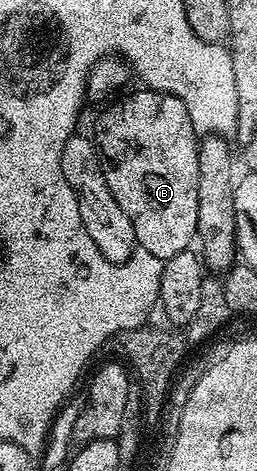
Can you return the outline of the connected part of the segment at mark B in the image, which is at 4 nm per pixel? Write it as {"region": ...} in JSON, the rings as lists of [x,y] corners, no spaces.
{"region":[[[139,88],[128,97],[120,96],[116,105],[106,106],[108,109],[95,125],[93,140],[103,163],[105,183],[109,191],[113,191],[113,199],[117,199],[121,211],[129,215],[129,223],[133,223],[136,246],[144,249],[149,256],[156,257],[156,262],[162,263],[181,251],[191,249],[196,240],[199,141],[189,119],[189,111],[181,99],[168,93],[157,93],[154,89]]]}

